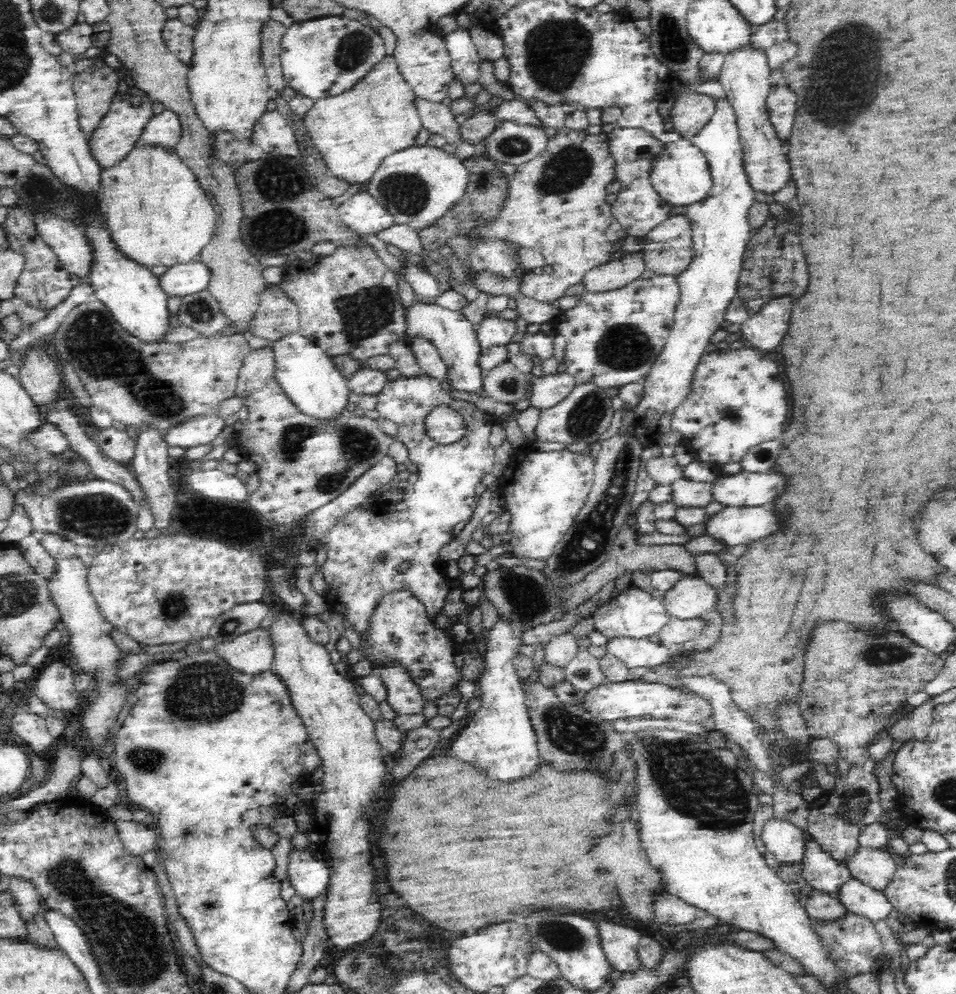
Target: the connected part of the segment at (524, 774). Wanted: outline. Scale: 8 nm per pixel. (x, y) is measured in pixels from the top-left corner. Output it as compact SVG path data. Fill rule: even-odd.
M501 618L488 632L483 673L476 682L482 705L454 736L447 753L448 757L454 757L482 772L486 780L504 784L530 778L544 762L538 752L536 729L525 705L525 694L521 688L523 680L516 674L513 665L514 656L522 645L520 636L523 632L519 625L508 624Z

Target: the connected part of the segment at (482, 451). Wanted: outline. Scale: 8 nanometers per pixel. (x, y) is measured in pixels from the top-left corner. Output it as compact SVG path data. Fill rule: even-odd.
M421 375L417 378L406 378L404 376L400 376L400 378L389 381L387 386L379 393L376 394L377 406L376 410L380 413L380 418L385 420L390 420L396 423L397 425L397 435L394 437L395 440L402 442L409 452L409 459L414 462L419 467L418 480L415 484L409 485L406 489L406 494L404 494L404 502L400 502L400 504L388 502L388 510L384 510L384 508L378 508L377 503L374 504L373 508L368 510L368 508L364 508L364 506L356 506L354 510L350 510L348 514L341 515L340 518L336 519L336 522L333 522L325 531L322 531L320 534L316 534L316 537L308 538L308 542L311 543L310 548L313 549L314 552L320 552L322 548L324 548L324 552L326 552L326 560L325 563L321 566L320 571L323 574L324 582L328 585L329 593L326 595L328 610L331 612L336 612L343 616L343 620L349 628L351 628L354 632L358 633L363 640L366 640L368 634L372 632L372 616L374 616L376 608L378 608L380 602L383 601L384 597L387 597L388 594L394 594L396 592L402 592L404 590L411 593L411 595L419 600L426 609L426 614L428 618L434 623L436 622L436 618L438 618L438 614L442 612L442 608L444 604L446 604L446 598L448 598L448 594L450 594L451 586L448 584L451 580L448 574L445 572L445 564L446 562L442 562L440 560L440 550L448 544L448 542L452 542L455 539L454 534L452 534L452 530L454 530L454 526L460 524L460 522L468 521L468 519L474 514L474 511L477 507L476 502L476 485L481 482L482 478L486 476L486 474L492 472L492 466L495 465L497 460L494 458L495 449L492 444L489 442L489 437L491 435L491 428L494 424L498 423L498 419L488 413L481 412L472 404L472 402L466 402L466 400L455 400L442 389L441 382L436 380L436 378L428 377L427 375ZM440 406L448 406L452 408L452 410L458 412L458 414L466 417L467 422L467 435L462 436L460 440L456 440L456 442L452 442L452 444L437 444L426 432L425 421L426 418L434 411L440 408Z

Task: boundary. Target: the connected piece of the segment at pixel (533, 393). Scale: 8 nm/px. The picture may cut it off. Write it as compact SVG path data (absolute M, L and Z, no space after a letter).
M566 372L542 375L541 378L534 377L528 392L530 405L541 411L552 408L558 402L562 402L575 386L573 376Z

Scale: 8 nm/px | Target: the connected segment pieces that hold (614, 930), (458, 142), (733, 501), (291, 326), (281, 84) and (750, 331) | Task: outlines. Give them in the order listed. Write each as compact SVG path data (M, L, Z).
M596 920L600 944L607 961L618 972L639 968L636 945L641 935L630 926L622 926L610 920Z
M416 98L418 114L422 119L422 126L430 134L440 134L446 138L448 146L455 147L454 154L464 160L478 154L475 144L464 139L460 133L460 124L456 122L456 113L446 103L434 104L430 101Z
M742 470L734 475L720 473L712 482L714 500L730 507L770 506L786 488L786 474L776 471L749 473Z
M280 283L266 284L260 293L259 307L252 318L250 332L257 337L266 339L271 346L271 342L282 338L284 335L297 333L299 329L300 311L298 305L284 292Z
M268 19L260 32L261 39L261 61L265 66L267 79L272 91L280 91L287 86L281 69L282 38L286 31L286 26L282 23Z
M788 296L767 302L740 326L741 338L758 352L772 352L782 342L790 326L794 300Z

